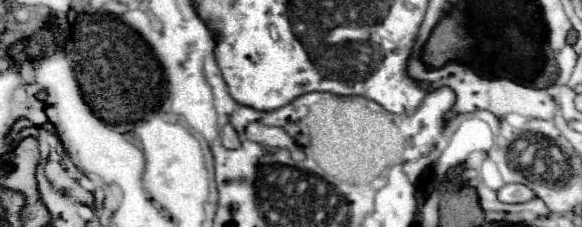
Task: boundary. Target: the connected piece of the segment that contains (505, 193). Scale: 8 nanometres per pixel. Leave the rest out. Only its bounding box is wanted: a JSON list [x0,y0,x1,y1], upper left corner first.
[498,183,534,203]

